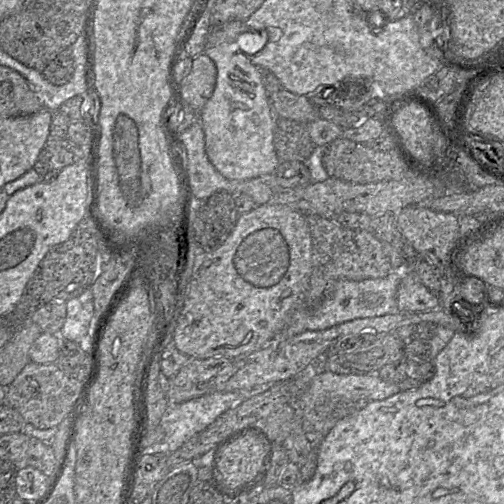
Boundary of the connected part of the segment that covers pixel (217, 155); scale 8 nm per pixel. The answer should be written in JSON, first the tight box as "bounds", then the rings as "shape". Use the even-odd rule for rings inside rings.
{"bounds":[198,20,279,180],"shape":[[[233,20],[211,28],[203,52],[213,60],[217,76],[213,94],[199,112],[198,122],[204,130],[205,150],[209,160],[229,180],[248,180],[272,174],[279,165],[273,143],[274,111],[270,96],[263,86],[258,68],[248,57],[260,51],[266,43],[267,34],[265,32],[247,31],[244,21]]]}

